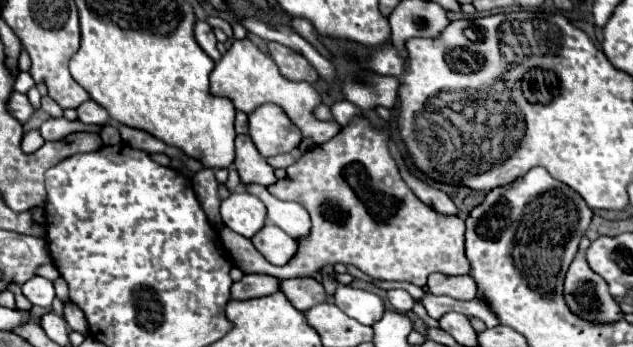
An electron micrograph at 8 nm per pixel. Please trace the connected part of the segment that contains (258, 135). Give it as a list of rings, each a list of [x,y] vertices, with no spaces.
[[[265,104],[249,114],[249,134],[265,158],[293,152],[303,138],[277,104]]]

